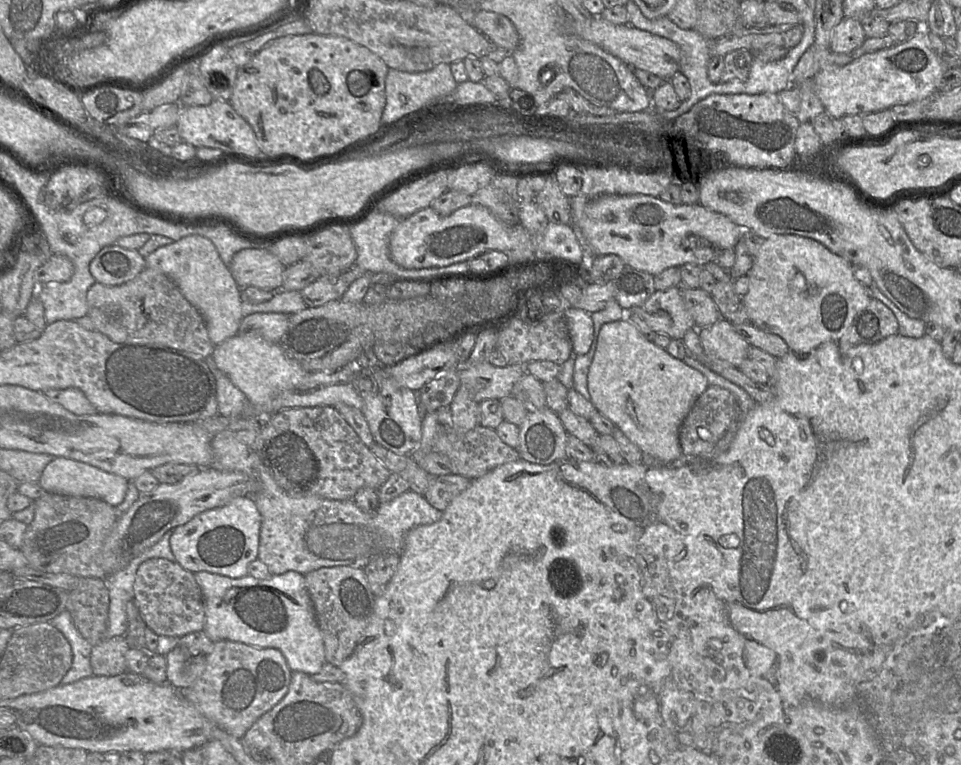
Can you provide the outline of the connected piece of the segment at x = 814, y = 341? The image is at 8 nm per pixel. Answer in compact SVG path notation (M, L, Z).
M774 234L766 238L747 276L749 288L742 301L749 322L783 338L790 351L797 355L808 355L825 342L837 342L872 298L869 288L855 278L851 263L820 242L793 234Z

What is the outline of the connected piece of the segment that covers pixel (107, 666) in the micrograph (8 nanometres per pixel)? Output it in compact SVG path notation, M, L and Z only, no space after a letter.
M123 635L108 637L92 646L90 665L95 676L117 676L127 671L126 652L130 646Z

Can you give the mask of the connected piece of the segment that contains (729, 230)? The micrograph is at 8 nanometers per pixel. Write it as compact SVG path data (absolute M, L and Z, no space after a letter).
M609 195L609 196L600 196L592 201L588 202L584 208L582 209L577 227L586 238L588 243L590 244L591 248L595 252L595 255L607 255L607 254L614 254L620 257L623 262L626 264L627 267L631 267L640 271L647 272L653 276L661 273L663 270L670 268L670 267L680 267L686 263L695 264L697 266L703 267L707 263L711 262L715 257L715 252L717 250L726 250L731 249L736 246L738 241L743 236L744 227L741 227L730 220L727 216L711 211L701 204L693 204L693 205L686 205L686 204L679 204L674 205L665 201L662 201L659 197L653 197L649 195Z

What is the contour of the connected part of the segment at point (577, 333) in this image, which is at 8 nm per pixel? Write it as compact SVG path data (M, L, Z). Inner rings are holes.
M567 306L564 316L568 325L572 350L576 355L586 354L592 344L594 325L590 313Z

